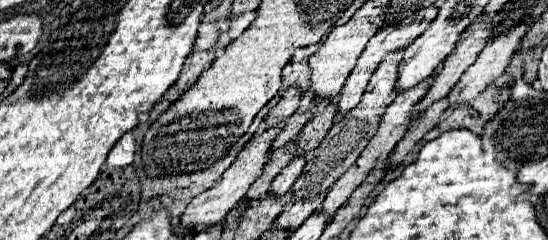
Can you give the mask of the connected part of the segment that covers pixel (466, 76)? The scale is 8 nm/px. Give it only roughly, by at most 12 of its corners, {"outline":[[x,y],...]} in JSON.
{"outline":[[526,26],[490,40],[446,96],[470,102],[502,76]]}

